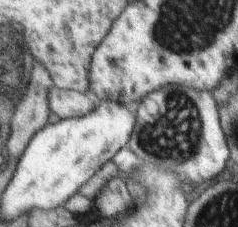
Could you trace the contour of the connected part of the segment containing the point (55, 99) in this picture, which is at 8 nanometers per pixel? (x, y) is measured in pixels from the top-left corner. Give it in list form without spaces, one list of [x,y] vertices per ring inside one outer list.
[[[58,87],[51,88],[50,99],[51,111],[64,120],[81,118],[89,114],[96,105],[96,100],[88,93]]]

